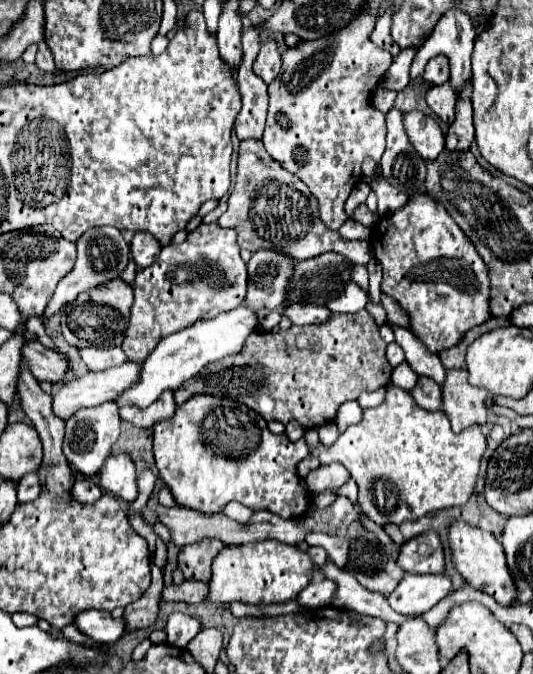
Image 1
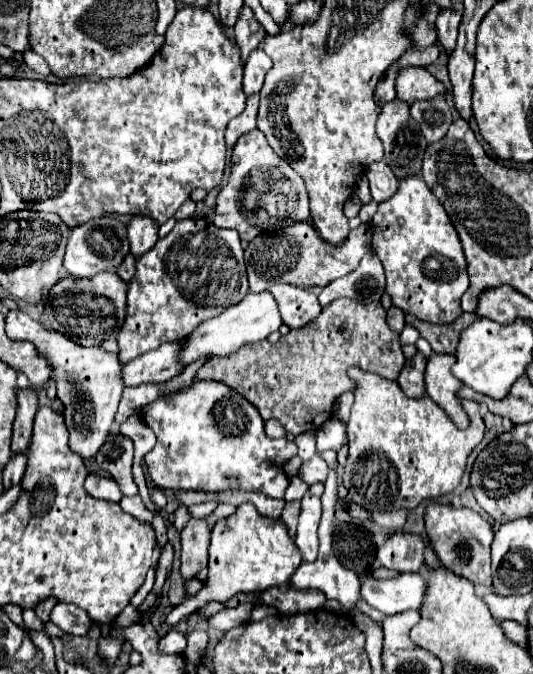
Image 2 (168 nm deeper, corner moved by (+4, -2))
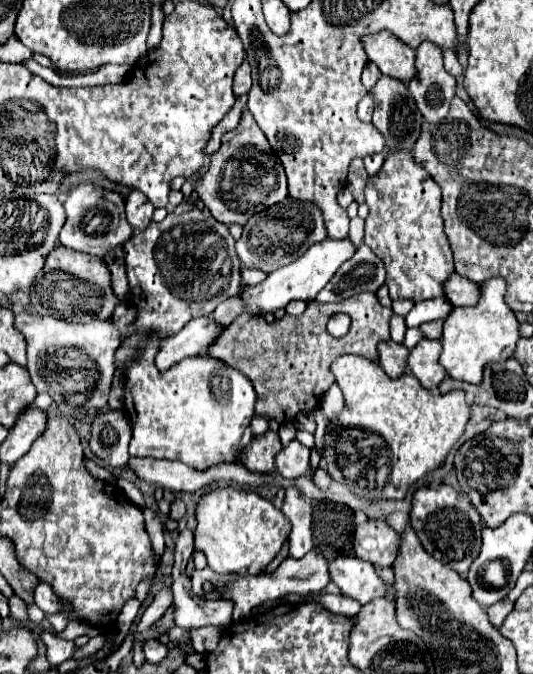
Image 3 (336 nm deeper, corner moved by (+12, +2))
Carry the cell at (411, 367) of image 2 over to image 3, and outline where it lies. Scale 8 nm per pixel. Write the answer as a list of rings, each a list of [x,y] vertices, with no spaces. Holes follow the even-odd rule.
[[[384,342],[380,344],[380,360],[378,364],[384,368],[384,372],[390,378],[400,378],[406,372],[406,360],[408,360],[410,350],[402,344],[396,342]]]

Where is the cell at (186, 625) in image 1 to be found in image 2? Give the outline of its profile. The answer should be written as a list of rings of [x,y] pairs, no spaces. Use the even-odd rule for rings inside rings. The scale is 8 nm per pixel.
[[[170,630],[166,636],[160,638],[158,648],[164,654],[182,654],[184,648],[186,648],[186,636],[176,632],[176,630]]]

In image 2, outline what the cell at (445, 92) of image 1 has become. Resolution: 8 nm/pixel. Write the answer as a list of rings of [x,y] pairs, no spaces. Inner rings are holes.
[[[404,66],[396,78],[396,98],[404,102],[428,100],[436,94],[446,92],[444,84],[438,82],[426,68],[422,66]]]

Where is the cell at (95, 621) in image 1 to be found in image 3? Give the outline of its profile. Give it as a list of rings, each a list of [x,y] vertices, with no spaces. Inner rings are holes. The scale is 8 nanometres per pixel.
[[[40,582],[36,586],[36,606],[44,614],[56,614],[56,612],[60,612],[60,600],[56,598],[54,590],[48,584],[44,584],[44,582]]]

